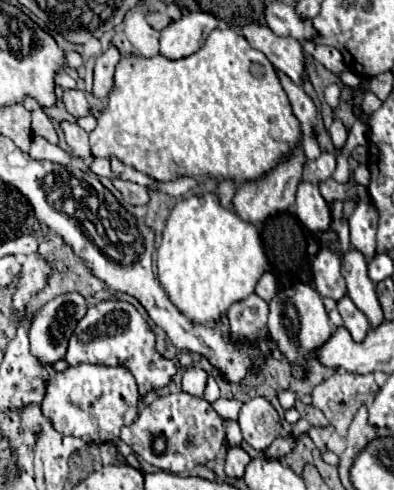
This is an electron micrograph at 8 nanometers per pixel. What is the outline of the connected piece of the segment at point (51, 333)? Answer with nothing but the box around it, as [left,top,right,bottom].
[30,292,88,366]

